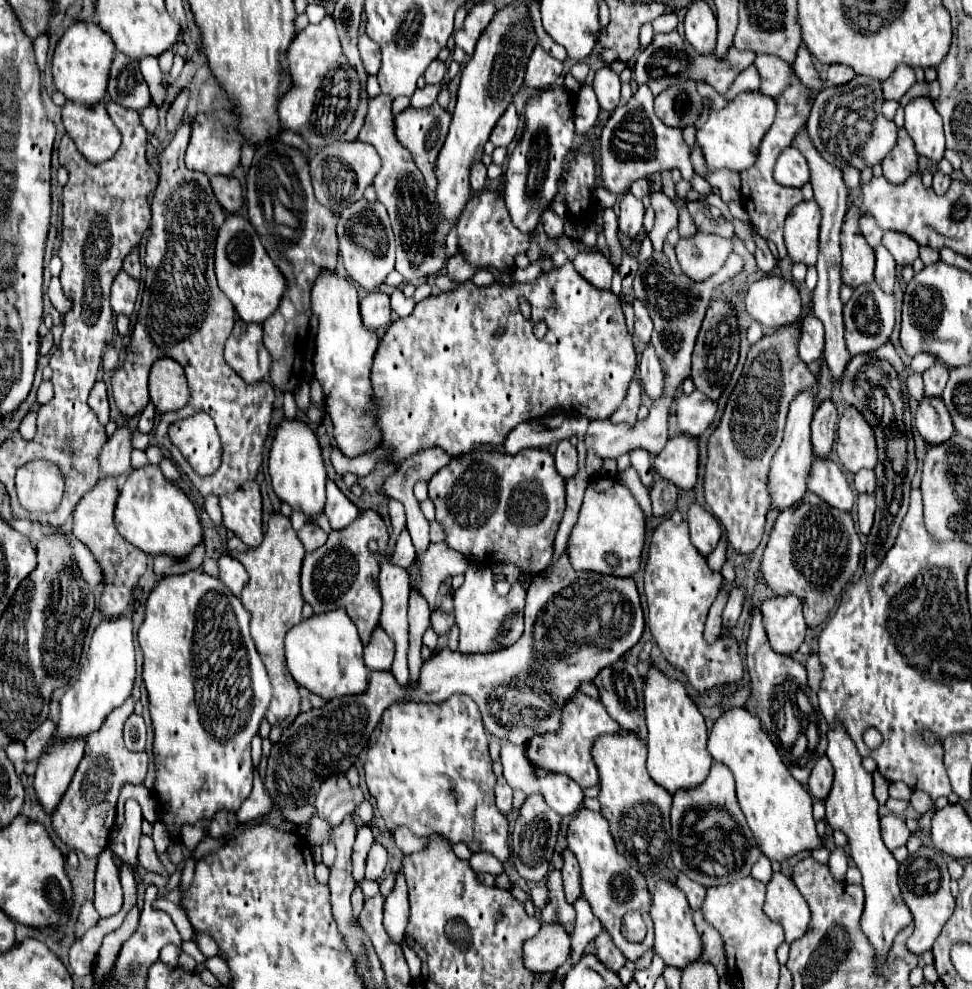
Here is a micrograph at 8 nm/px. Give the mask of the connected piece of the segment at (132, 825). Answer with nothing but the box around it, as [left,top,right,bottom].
[110,799,142,887]

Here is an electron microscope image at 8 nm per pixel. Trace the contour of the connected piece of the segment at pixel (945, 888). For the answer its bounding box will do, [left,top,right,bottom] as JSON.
[900,847,954,955]

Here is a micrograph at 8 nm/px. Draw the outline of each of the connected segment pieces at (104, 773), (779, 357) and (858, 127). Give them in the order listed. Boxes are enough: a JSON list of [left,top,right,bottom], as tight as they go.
[[52,695,148,857],[704,321,818,553],[808,77,896,169]]

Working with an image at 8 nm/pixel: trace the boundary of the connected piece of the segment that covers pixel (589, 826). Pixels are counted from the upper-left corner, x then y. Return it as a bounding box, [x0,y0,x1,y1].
[566,809,654,961]

